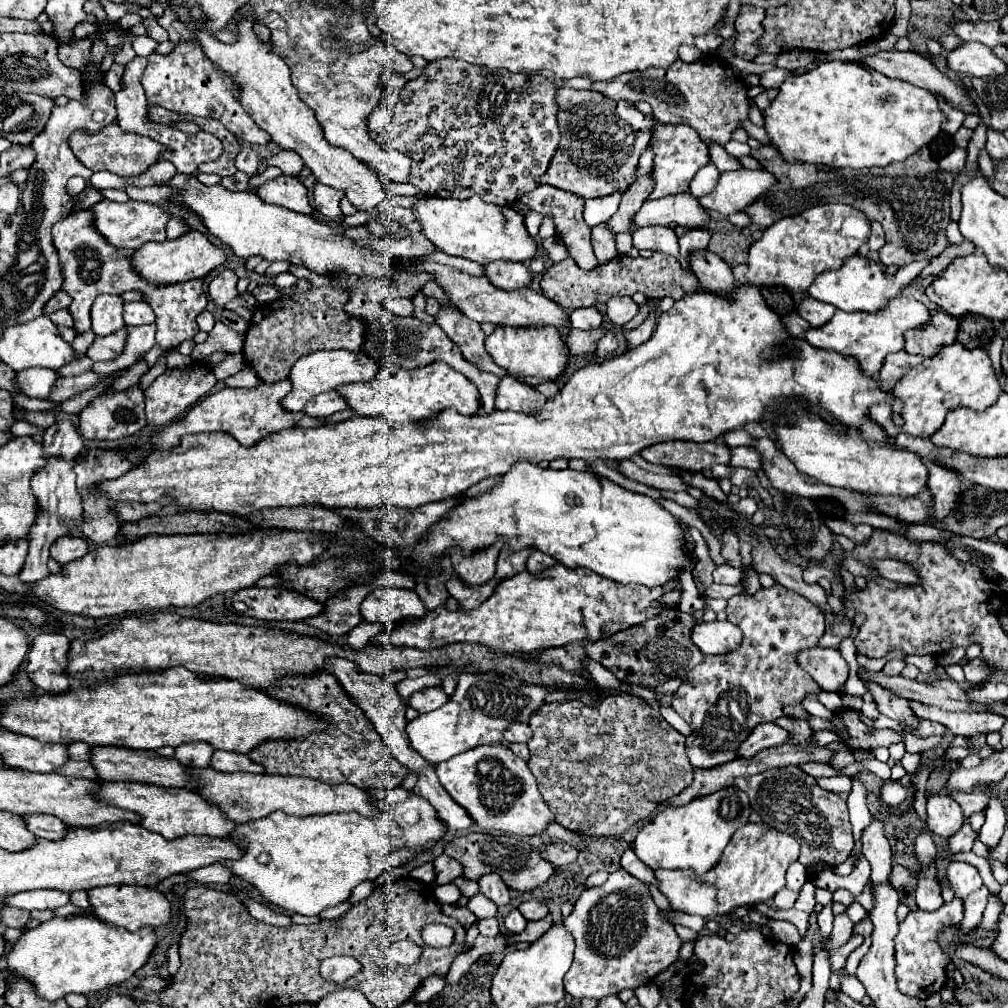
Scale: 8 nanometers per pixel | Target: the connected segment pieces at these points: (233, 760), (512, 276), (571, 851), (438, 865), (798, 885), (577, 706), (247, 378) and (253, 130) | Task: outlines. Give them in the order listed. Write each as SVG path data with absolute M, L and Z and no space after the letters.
M217 750L211 758L211 768L219 772L251 772L251 774L263 774L265 768L261 764L255 764L247 754L237 752L225 752Z
M499 260L499 262L487 264L485 274L493 286L507 292L531 288L531 282L533 282L533 274L527 268L527 264L507 264Z
M551 844L551 846L547 846L541 852L543 852L543 858L551 860L551 864L555 864L557 868L569 866L579 856L579 848L571 846L571 844Z
M447 854L437 856L437 858L433 860L433 864L435 864L435 872L437 872L437 880L433 882L433 886L435 886L435 884L447 884L447 882L451 882L453 878L457 878L457 876L463 874L463 864L457 862L455 858L447 856Z
M799 861L792 863L786 873L786 887L794 891L800 891L806 882L805 867Z
M607 694L591 706L581 700L543 704L531 716L529 726L533 738L527 744L531 752L527 764L537 778L545 804L561 826L585 836L619 836L631 824L649 818L659 804L679 794L693 780L685 736L667 724L651 702L633 694Z
M245 366L241 372L237 372L237 374L233 374L233 376L229 376L227 380L225 380L225 384L229 386L229 388L253 388L253 386L257 386L261 380L255 376L255 372L249 368L249 366Z
M179 42L175 46L175 50L167 56L153 52L149 56L149 64L143 72L141 84L145 88L147 102L151 102L151 104L163 106L163 108L179 112L179 114L217 118L241 142L247 142L253 146L267 144L271 140L271 136L265 130L261 130L239 104L239 100L235 96L235 84L231 84L231 80L227 80L227 76L223 76L223 72L219 72L215 68L215 64L211 64L211 60L207 60L207 56L203 56L203 50L195 42Z

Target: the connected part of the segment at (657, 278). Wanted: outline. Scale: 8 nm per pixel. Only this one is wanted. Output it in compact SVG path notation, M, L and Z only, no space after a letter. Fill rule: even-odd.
M655 252L653 258L631 258L631 256L615 256L611 262L601 264L593 270L579 268L573 260L563 260L553 264L540 281L541 292L551 298L559 300L563 308L569 312L581 306L595 306L597 302L607 302L613 296L633 296L635 292L643 292L647 298L665 298L671 296L681 300L687 294L699 292L699 280L689 270L683 270L679 260L667 254Z

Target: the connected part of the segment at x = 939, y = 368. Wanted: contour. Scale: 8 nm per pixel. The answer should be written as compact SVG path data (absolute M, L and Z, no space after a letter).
M959 342L943 348L939 354L923 360L917 368L907 372L907 376L903 376L899 384L895 384L895 388L891 390L895 396L899 396L905 402L903 408L905 424L901 426L901 430L905 434L925 438L941 428L949 410L961 406L969 406L975 410L989 408L1003 394L1003 386L999 378L1001 374L993 368L985 348L967 350Z

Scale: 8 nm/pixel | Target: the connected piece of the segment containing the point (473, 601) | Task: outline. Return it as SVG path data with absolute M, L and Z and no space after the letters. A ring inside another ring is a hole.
M453 576L445 586L447 586L449 594L459 600L461 608L475 608L475 606L483 604L487 600L487 596L491 596L491 592L495 590L497 584L499 584L499 580L491 578L491 582L485 582L483 588L479 588L479 586L469 588L467 584L461 584L461 580L457 576Z

